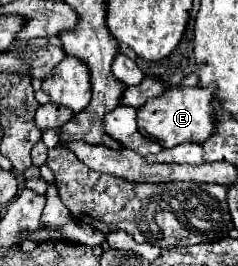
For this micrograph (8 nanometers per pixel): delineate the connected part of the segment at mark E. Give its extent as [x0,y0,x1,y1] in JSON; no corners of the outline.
[138,87,216,147]

